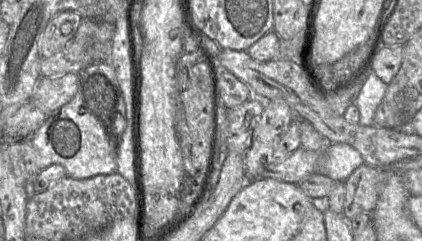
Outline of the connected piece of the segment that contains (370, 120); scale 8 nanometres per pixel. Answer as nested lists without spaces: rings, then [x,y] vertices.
[[[371,69],[355,100],[360,112],[359,124],[364,126],[374,125],[374,116],[381,103],[388,84],[385,84]]]

